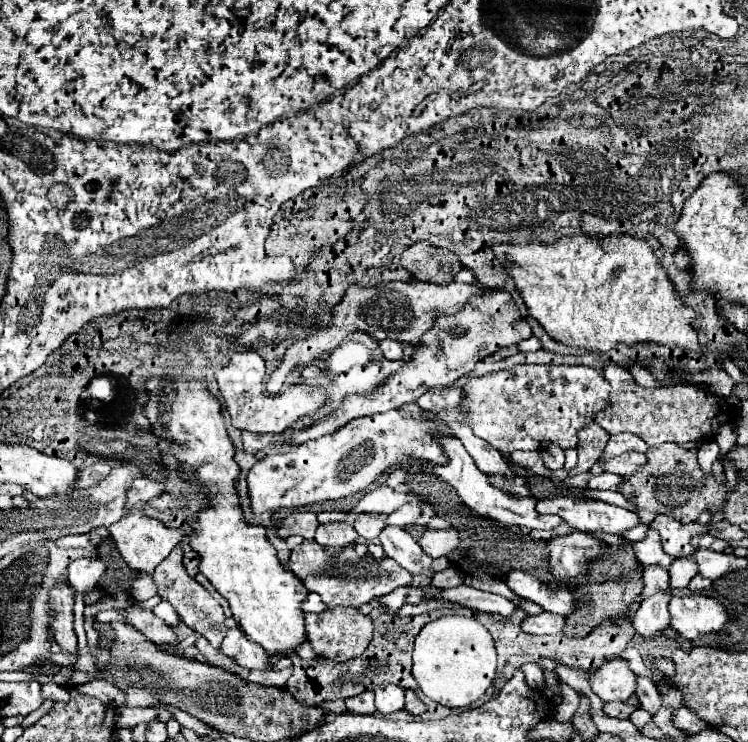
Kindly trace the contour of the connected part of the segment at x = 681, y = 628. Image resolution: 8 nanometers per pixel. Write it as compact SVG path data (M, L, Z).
M697 593L689 597L673 597L669 607L671 629L691 641L709 633L717 633L727 621L731 621L721 603Z

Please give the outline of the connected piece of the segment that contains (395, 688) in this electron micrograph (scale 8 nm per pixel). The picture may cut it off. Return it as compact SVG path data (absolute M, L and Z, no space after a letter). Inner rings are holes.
M391 683L379 685L375 689L375 707L383 715L403 709L403 689L399 685L391 685Z

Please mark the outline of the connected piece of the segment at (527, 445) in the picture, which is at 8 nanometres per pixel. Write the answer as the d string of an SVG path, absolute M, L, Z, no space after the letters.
M515 365L511 371L499 371L485 377L471 377L465 383L465 399L463 407L469 409L465 419L471 423L477 437L485 439L503 455L509 455L517 449L535 449L557 445L561 449L569 449L577 445L577 429L591 423L593 415L605 407L609 407L609 389L611 385L603 379L599 369L591 367L569 367L569 365Z

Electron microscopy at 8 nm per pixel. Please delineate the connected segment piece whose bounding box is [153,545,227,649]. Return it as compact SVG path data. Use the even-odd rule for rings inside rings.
M177 545L171 555L155 569L153 573L153 579L159 587L159 595L161 599L169 601L173 605L173 609L179 613L181 621L185 625L189 625L193 631L201 633L215 649L221 647L221 641L227 633L227 627L225 627L225 615L223 615L223 609L221 605L209 595L209 591L205 587L201 587L195 579L191 579L183 567L183 551L181 551L181 545Z

